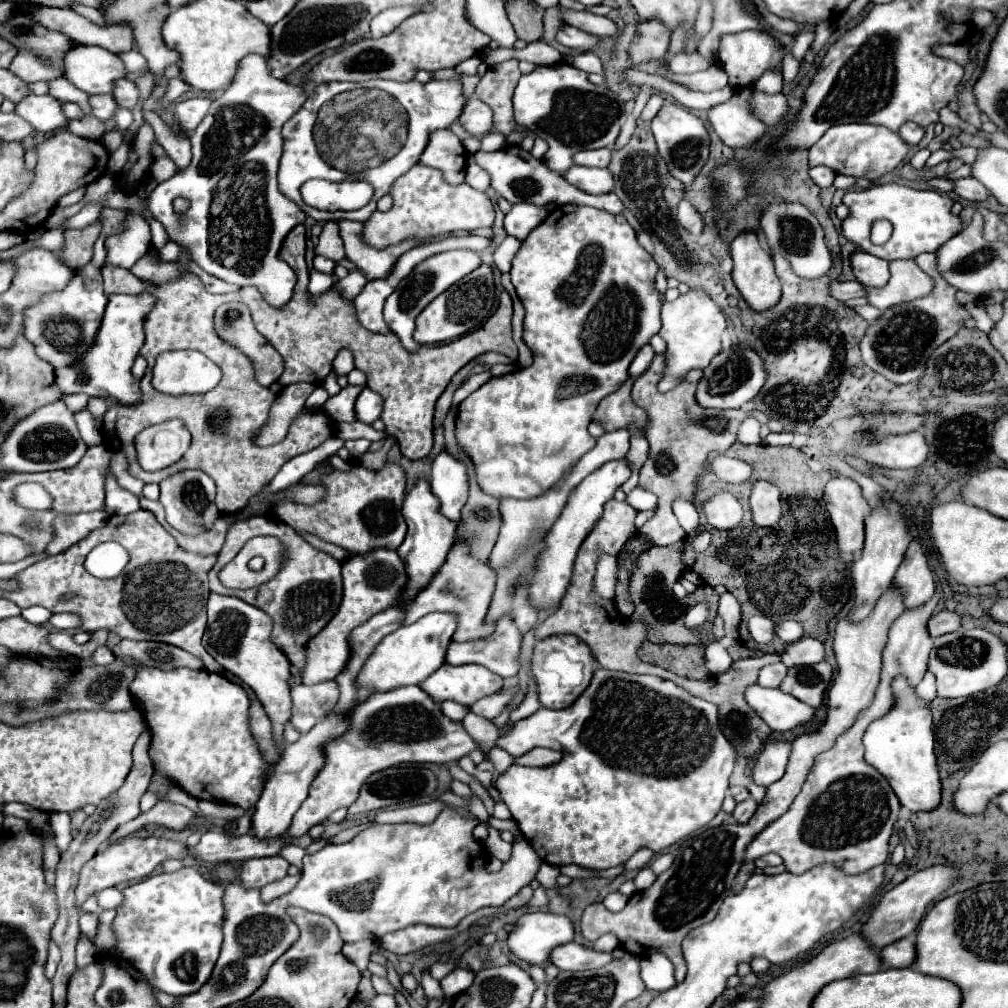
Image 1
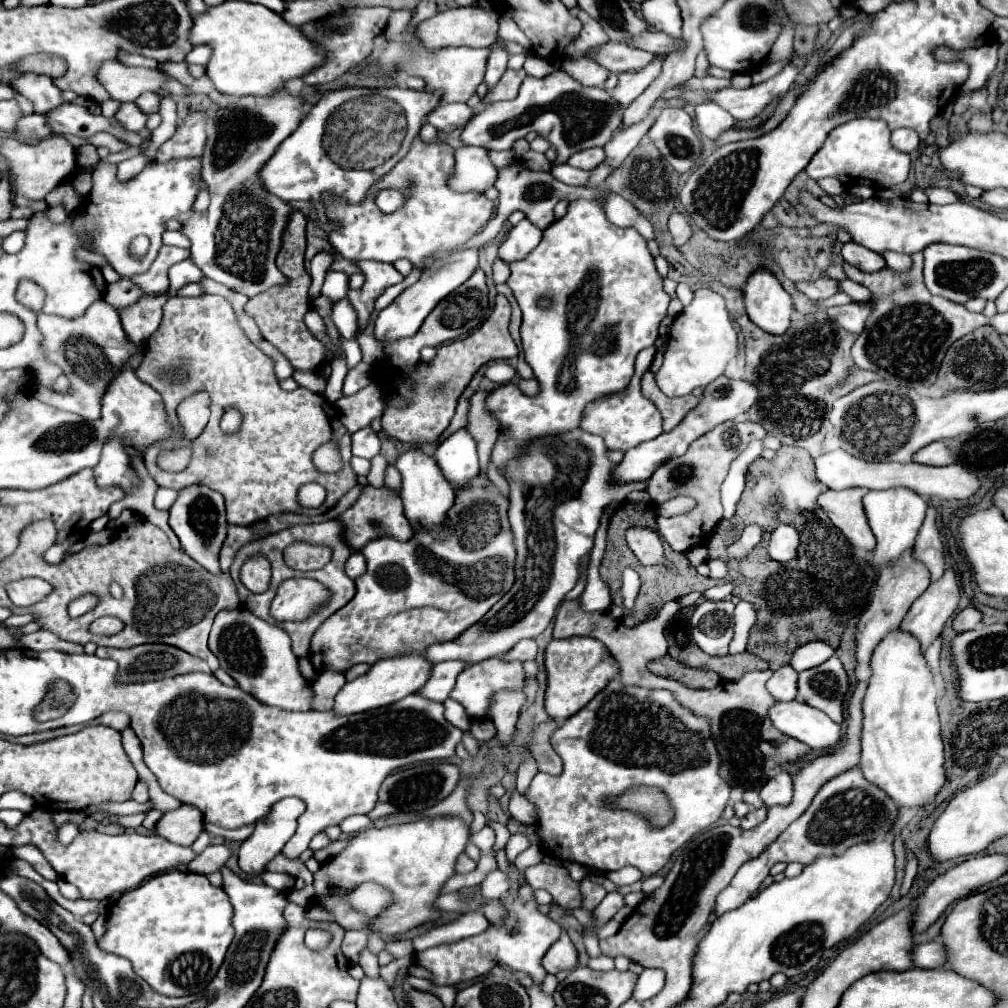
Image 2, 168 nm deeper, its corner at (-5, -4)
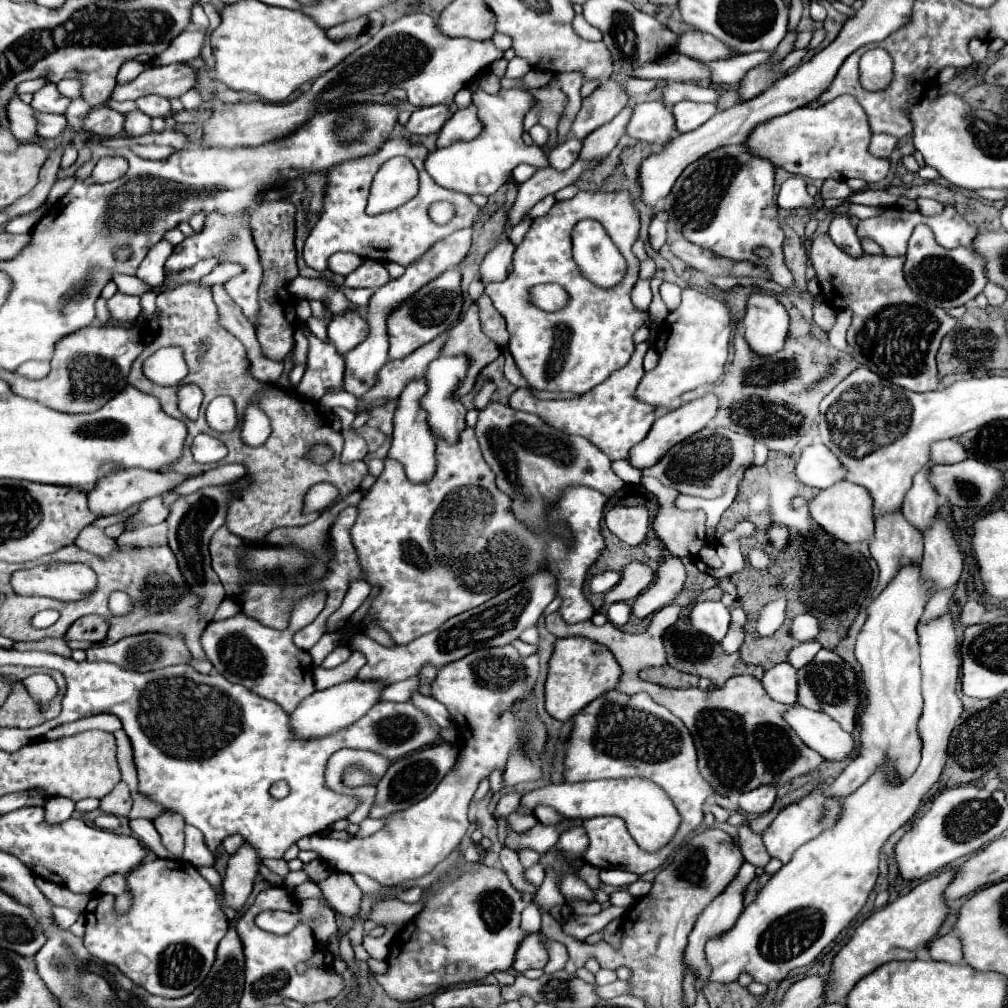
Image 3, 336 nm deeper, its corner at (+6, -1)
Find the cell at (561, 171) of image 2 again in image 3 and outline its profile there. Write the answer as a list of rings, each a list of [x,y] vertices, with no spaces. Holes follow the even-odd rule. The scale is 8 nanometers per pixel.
[[[531,69],[521,81],[523,87],[501,89],[495,95],[489,95],[479,89],[475,83],[471,87],[473,91],[473,103],[477,107],[477,117],[483,125],[483,131],[477,139],[467,143],[455,143],[445,149],[435,149],[429,153],[425,161],[425,171],[433,177],[433,181],[445,189],[461,191],[467,195],[481,193],[491,195],[501,185],[505,185],[513,173],[513,169],[521,163],[529,163],[535,167],[547,167],[547,155],[541,151],[541,147],[527,147],[523,143],[523,117],[525,113],[535,105],[535,97],[531,89],[543,87],[551,83],[551,73],[545,73],[541,69]]]

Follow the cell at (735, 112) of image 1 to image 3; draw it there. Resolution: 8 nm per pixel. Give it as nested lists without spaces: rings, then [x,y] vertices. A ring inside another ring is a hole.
[[[681,101],[681,103],[673,105],[671,113],[675,117],[675,129],[679,133],[687,133],[687,131],[693,131],[699,125],[703,125],[709,117],[713,117],[717,113],[717,107],[715,107],[715,103]]]

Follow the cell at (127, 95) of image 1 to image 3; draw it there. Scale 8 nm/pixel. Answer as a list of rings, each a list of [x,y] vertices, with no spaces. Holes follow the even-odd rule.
[[[157,95],[137,99],[137,107],[143,113],[147,113],[149,117],[167,117],[167,115],[171,115],[171,103],[163,97],[157,97]]]

